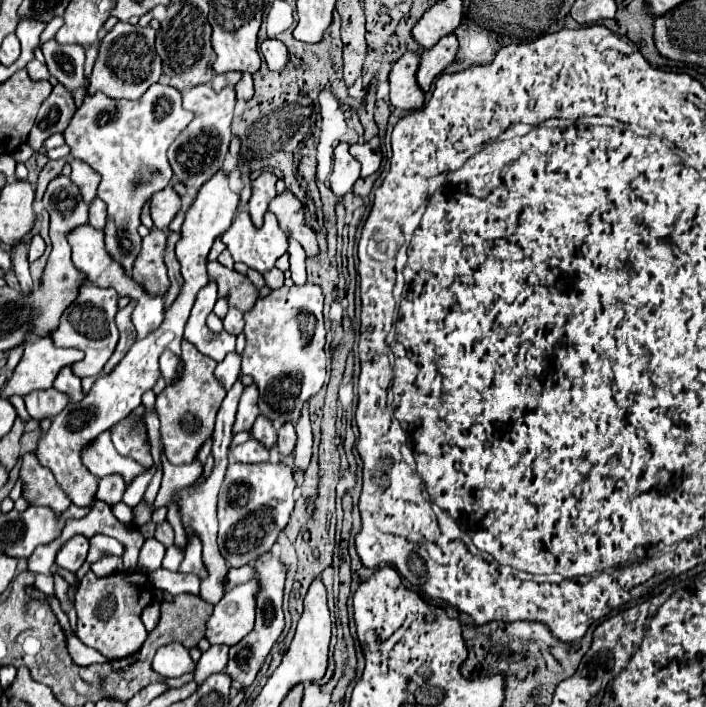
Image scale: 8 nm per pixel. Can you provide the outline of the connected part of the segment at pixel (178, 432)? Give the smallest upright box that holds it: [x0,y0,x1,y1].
[156,341,226,465]

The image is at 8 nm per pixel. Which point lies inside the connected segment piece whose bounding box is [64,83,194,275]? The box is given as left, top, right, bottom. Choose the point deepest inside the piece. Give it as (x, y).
(125, 141)

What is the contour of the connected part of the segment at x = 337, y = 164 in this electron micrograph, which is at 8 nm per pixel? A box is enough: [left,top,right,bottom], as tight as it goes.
[330,143,360,197]

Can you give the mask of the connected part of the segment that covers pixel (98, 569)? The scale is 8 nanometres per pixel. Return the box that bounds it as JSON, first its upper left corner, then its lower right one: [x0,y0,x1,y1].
[90,555,123,577]

